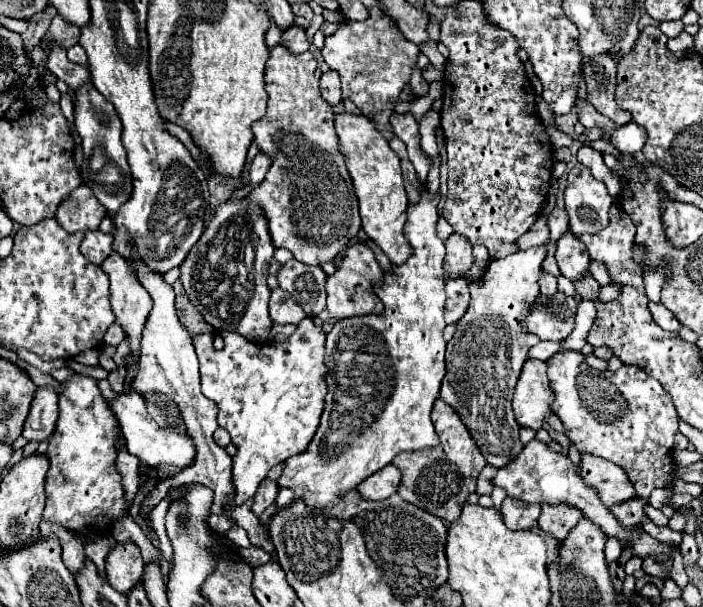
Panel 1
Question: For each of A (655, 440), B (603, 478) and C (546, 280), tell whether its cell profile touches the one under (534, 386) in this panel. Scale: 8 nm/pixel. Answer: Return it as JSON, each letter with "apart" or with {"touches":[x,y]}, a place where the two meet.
{"A":{"touches":[549,386]},"B":"apart","C":"apart"}

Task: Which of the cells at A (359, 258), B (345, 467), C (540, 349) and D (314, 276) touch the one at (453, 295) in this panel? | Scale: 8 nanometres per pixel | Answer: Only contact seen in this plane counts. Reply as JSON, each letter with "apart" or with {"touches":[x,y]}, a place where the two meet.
{"A":"apart","B":{"touches":[444,303]},"C":"apart","D":"apart"}

